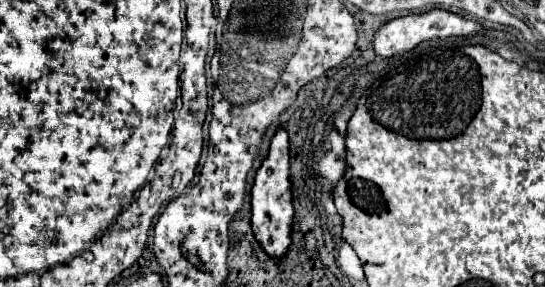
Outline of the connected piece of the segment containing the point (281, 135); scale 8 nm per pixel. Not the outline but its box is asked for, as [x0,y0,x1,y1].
[252,130,294,260]

